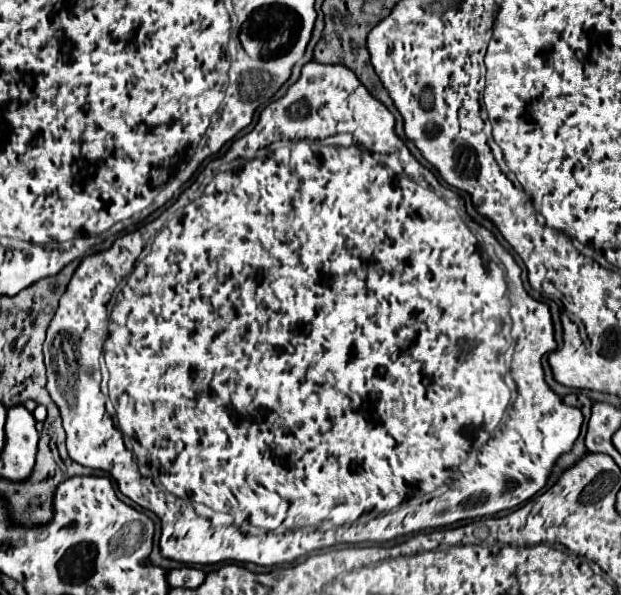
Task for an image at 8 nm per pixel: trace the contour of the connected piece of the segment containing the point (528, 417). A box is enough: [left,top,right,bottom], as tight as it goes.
[44,61,584,567]

